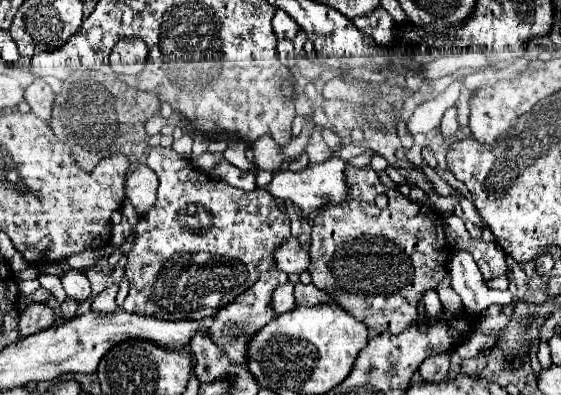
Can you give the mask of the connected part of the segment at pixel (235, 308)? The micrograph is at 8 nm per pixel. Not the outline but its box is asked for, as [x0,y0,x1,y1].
[210,270,288,366]

